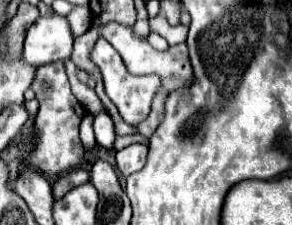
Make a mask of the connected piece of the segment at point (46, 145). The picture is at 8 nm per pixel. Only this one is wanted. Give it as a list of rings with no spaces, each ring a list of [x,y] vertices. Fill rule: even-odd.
[[[63,61],[39,67],[31,87],[33,87],[41,107],[39,107],[39,113],[35,119],[37,141],[35,141],[35,147],[33,147],[27,163],[49,175],[63,173],[63,171],[77,167],[83,161],[83,153],[85,153],[81,139],[79,139],[79,123],[81,123],[85,109],[79,105],[79,101],[75,99],[75,95],[69,89],[69,79],[67,79]]]

